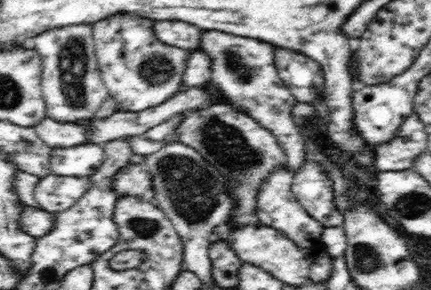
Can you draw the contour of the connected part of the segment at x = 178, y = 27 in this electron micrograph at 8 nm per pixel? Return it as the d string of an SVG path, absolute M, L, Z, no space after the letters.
M175 20L152 21L153 31L159 41L180 49L195 51L200 44L203 32L187 22L175 22Z

